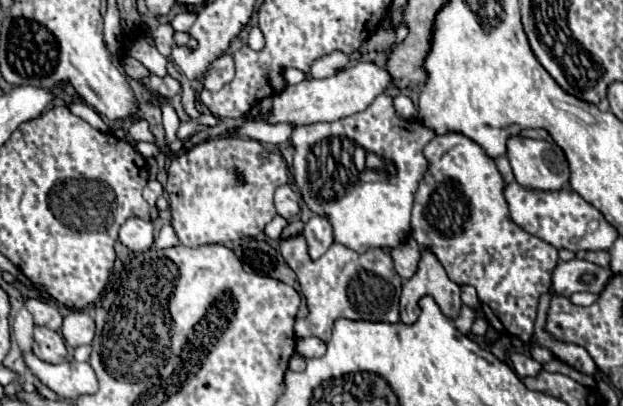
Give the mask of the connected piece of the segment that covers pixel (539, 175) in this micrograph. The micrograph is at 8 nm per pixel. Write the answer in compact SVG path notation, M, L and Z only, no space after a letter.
M511 137L507 143L507 157L513 167L515 179L519 185L531 191L561 191L563 185L569 183L569 163L565 159L565 153L559 145L547 143L547 141L535 141L535 139L521 139Z

